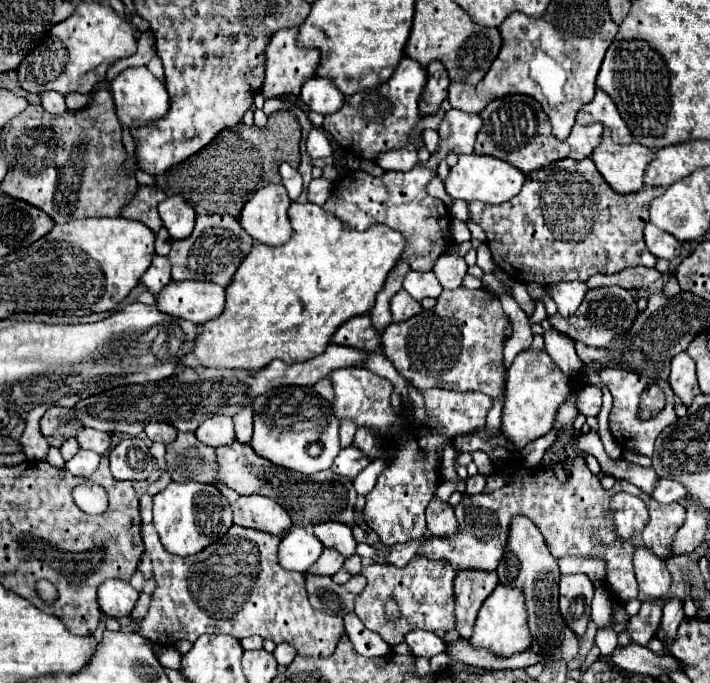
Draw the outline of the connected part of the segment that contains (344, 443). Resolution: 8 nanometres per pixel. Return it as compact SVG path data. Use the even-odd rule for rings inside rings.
M342 419L340 421L340 445L341 447L349 447L353 443L354 435L357 431L357 425L351 420Z

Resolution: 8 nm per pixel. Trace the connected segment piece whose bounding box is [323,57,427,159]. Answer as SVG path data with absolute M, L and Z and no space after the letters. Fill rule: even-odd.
M403 57L389 81L385 81L379 87L365 89L365 91L345 97L345 103L339 111L325 115L323 129L343 149L349 149L359 159L375 159L383 151L399 149L405 143L411 143L409 133L421 119L417 101L425 83L427 83L425 69L417 61Z

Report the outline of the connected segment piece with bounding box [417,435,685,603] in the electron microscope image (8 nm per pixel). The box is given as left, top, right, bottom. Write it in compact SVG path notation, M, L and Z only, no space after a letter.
M559 435L557 441L551 445L555 453L555 461L561 461L571 467L571 477L567 481L559 481L551 469L525 469L521 465L513 471L513 483L507 483L505 487L487 493L487 495L463 495L463 499L455 505L455 515L459 523L459 535L451 535L449 539L437 539L429 537L421 545L421 551L417 555L427 559L441 559L451 563L457 571L459 569L475 569L475 571L495 571L497 563L503 557L505 545L507 545L507 533L509 523L515 515L527 515L533 519L533 523L543 531L543 537L547 541L549 551L559 559L565 555L583 555L583 557L605 557L607 559L607 587L613 591L613 595L627 603L631 599L637 599L637 579L633 571L633 539L619 539L615 543L615 535L611 531L609 519L605 519L605 507L609 505L609 499L617 491L625 491L631 495L637 495L645 499L645 505L649 507L649 523L645 525L645 531L641 531L641 537L637 537L637 543L651 549L661 559L667 559L671 539L677 533L677 527L685 523L685 509L679 503L661 505L657 501L651 501L647 493L641 493L635 485L629 485L627 481L615 481L615 485L605 491L599 483L599 477L593 475L585 459L573 459L569 461L563 453L565 445L573 441L571 435Z

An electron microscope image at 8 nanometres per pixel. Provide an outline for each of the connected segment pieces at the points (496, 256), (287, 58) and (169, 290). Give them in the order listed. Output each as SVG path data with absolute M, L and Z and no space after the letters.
M587 157L583 161L575 159L561 159L551 163L539 171L527 175L523 191L515 195L511 201L501 205L485 205L481 201L469 203L471 217L477 225L483 227L487 235L487 245L493 253L493 261L505 271L513 281L519 283L539 283L549 287L561 281L587 281L591 275L605 273L613 275L627 267L655 267L657 257L645 247L643 229L649 221L649 205L655 197L665 193L663 187L643 187L639 193L619 195L615 193L601 173L597 171L595 163Z
M281 29L277 31L269 45L265 47L265 81L261 93L265 99L281 97L281 95L299 95L301 85L315 77L315 69L319 65L319 51L317 49L301 49L295 43L297 29Z
M169 281L157 295L161 313L201 325L221 315L225 307L225 287L209 281Z

